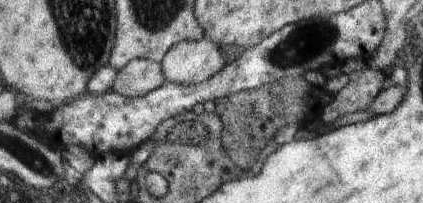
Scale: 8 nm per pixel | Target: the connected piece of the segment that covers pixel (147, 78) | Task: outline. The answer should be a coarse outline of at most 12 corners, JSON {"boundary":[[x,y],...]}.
{"boundary":[[132,59],[111,90],[143,97],[166,82],[161,64]]}

